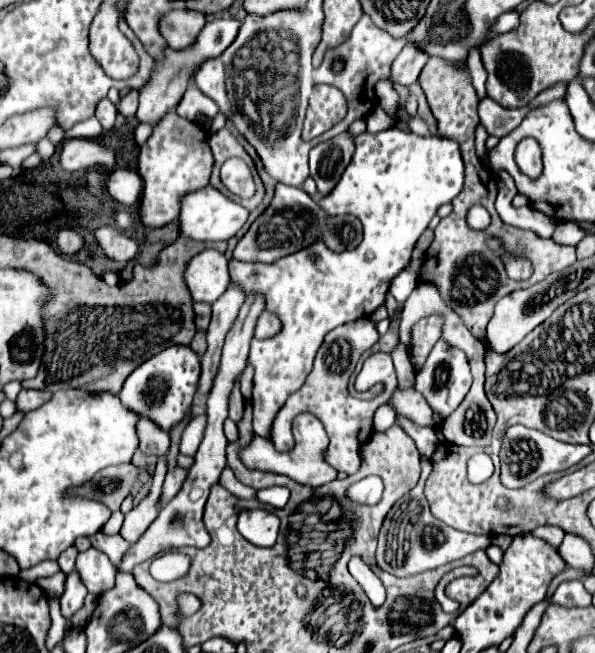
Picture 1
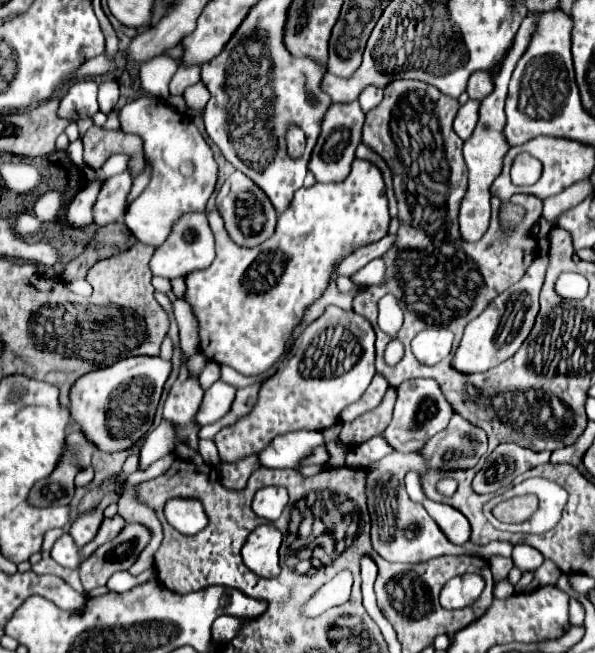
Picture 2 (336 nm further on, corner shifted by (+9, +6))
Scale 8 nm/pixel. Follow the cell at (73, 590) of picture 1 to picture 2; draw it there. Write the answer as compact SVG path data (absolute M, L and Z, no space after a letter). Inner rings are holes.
M63 534L55 544L53 544L53 550L51 550L51 558L61 564L63 568L71 568L75 570L79 566L79 548L75 546L75 542L71 540L69 534Z

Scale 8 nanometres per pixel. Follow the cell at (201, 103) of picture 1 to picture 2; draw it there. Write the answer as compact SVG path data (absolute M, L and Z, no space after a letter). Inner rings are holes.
M179 62L179 70L175 72L171 84L169 84L169 90L171 94L183 94L185 88L197 84L201 78L199 78L199 66L197 64L183 64Z

